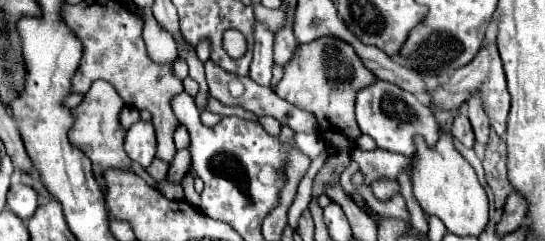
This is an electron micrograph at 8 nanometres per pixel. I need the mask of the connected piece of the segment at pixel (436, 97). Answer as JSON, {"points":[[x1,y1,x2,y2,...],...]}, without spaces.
{"points":[[486,42,482,46,482,50,478,52,478,56,464,68,458,68,450,82,436,88,434,92,430,92,432,102,444,110,452,110,464,104,464,100,468,100,474,92,482,92,482,100,484,100,484,110,490,118,490,126,496,130,496,134,500,138,506,136,506,120,508,120,508,112,510,112,510,94,506,90,506,76,502,70,502,60,498,56,498,48,492,46,490,42]]}

